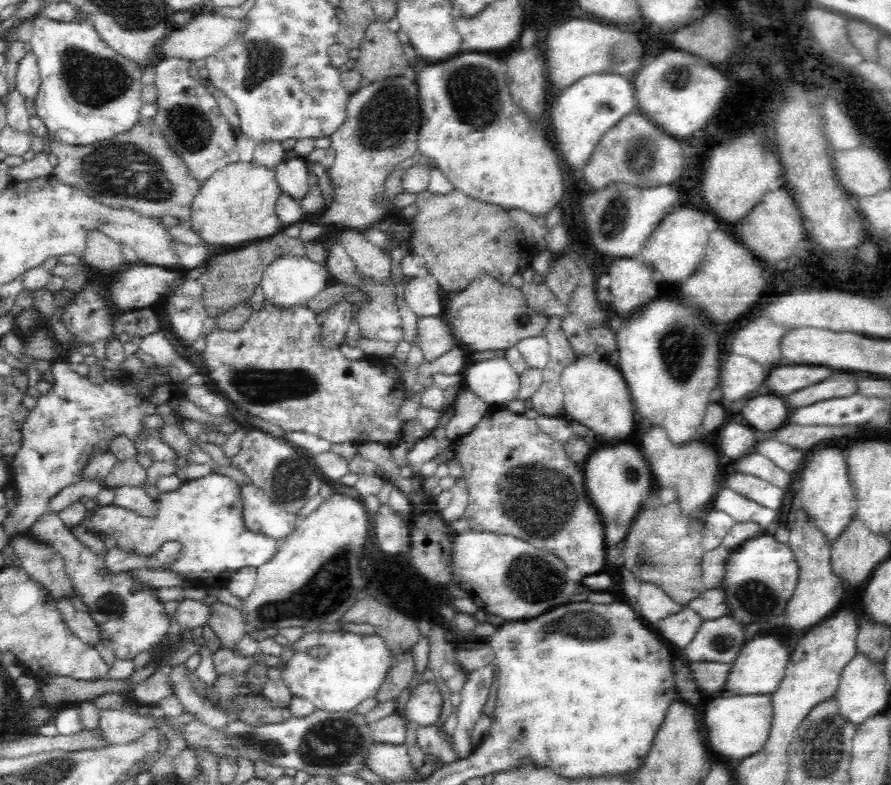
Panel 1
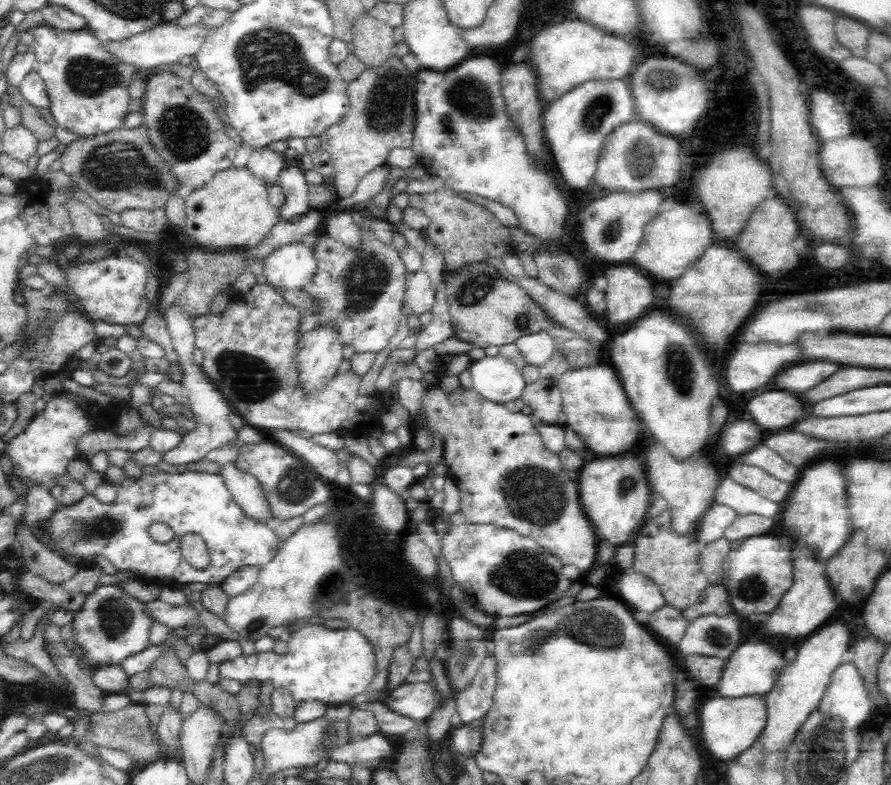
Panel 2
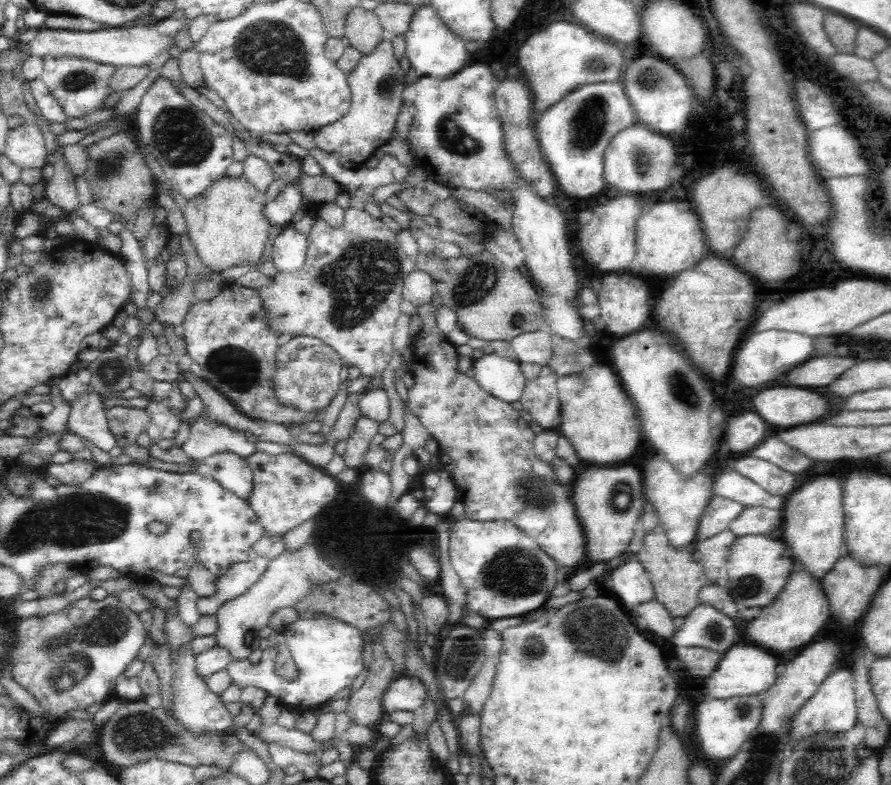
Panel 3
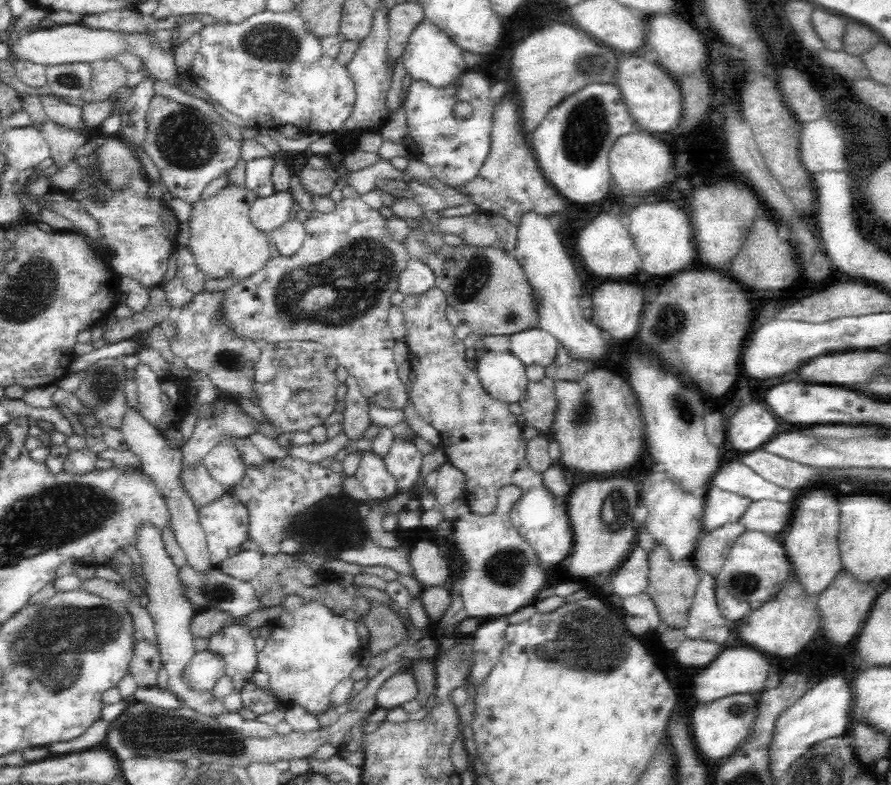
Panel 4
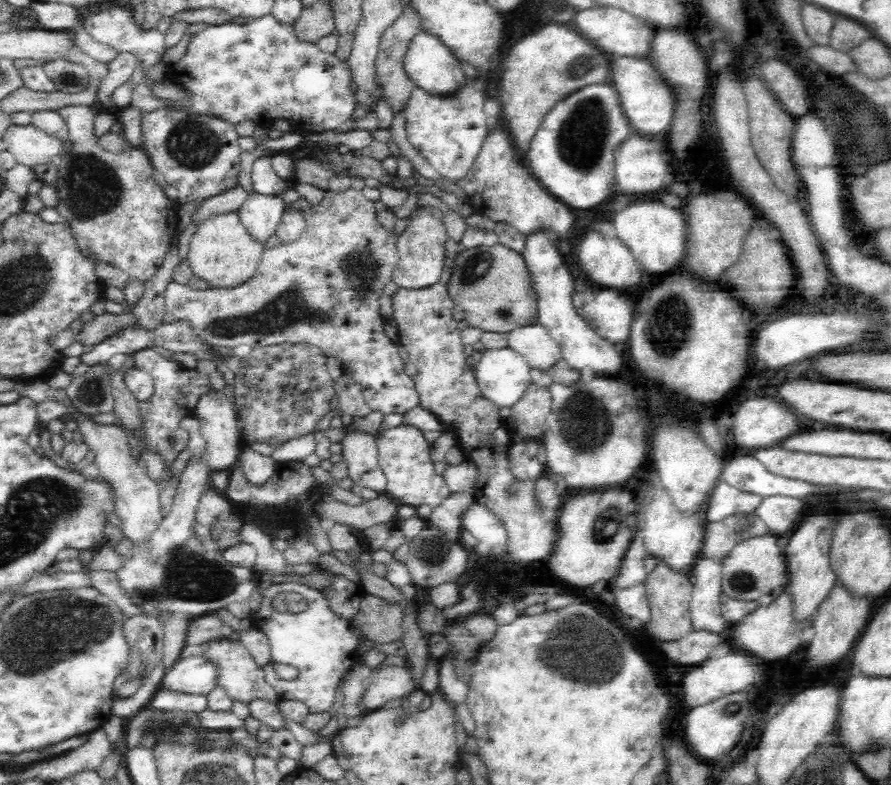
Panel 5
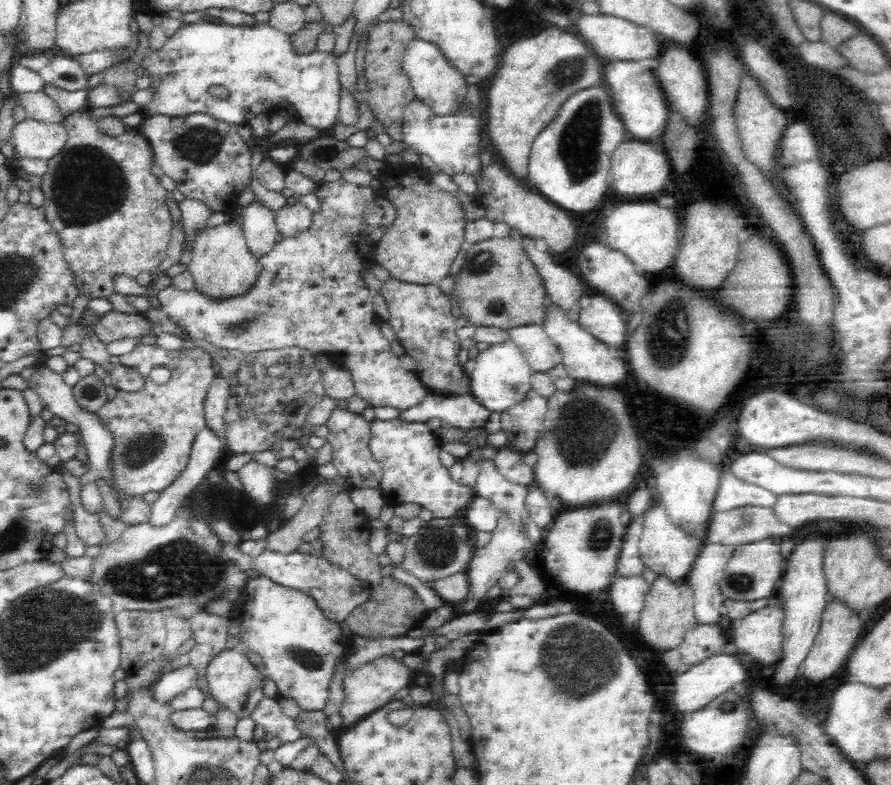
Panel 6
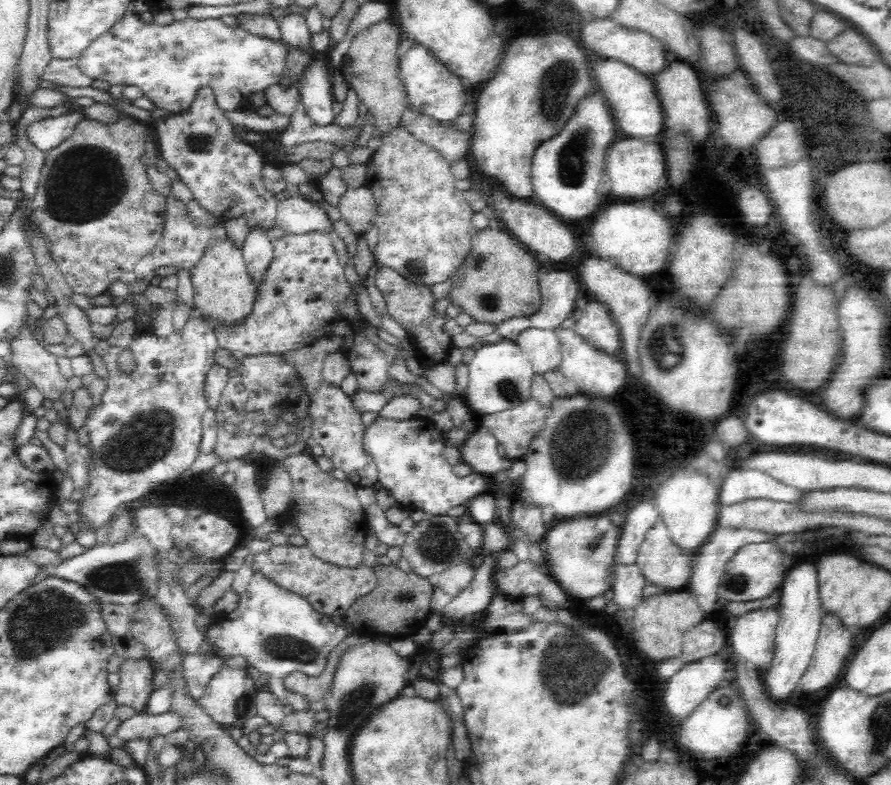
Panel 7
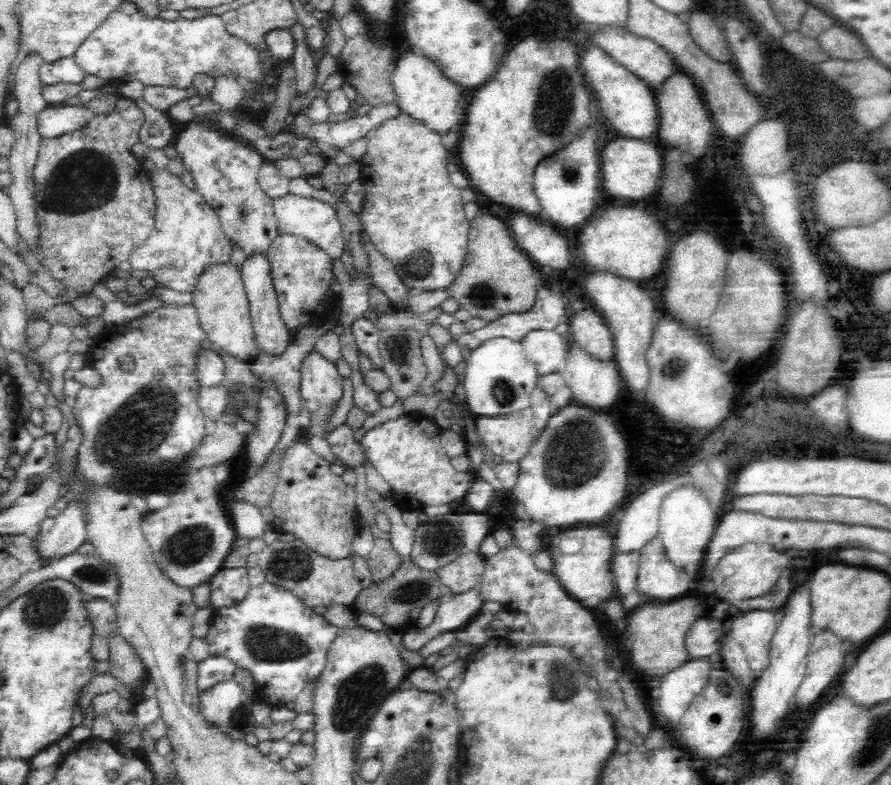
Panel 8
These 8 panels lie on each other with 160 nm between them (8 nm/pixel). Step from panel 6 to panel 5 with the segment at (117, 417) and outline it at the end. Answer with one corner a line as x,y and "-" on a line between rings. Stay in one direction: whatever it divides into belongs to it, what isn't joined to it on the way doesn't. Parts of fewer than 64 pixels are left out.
152,347
140,349
128,354
134,368
144,370
152,378
154,392
144,401
138,401
139,425
128,426
119,424
126,437
130,454
140,466
146,469
145,453
155,454
163,464
163,470
169,472
171,464
178,454
186,450
190,431
183,425
186,418
194,418
196,406
200,398
210,391
210,376
207,372
194,369
186,369
178,361
166,358
155,352

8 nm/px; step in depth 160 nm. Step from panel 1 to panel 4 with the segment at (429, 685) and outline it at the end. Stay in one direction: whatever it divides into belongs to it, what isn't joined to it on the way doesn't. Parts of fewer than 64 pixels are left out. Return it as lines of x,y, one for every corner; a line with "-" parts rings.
400,670
391,674
377,690
376,704
383,709
400,707
404,702
412,700
417,695
414,675
408,670

